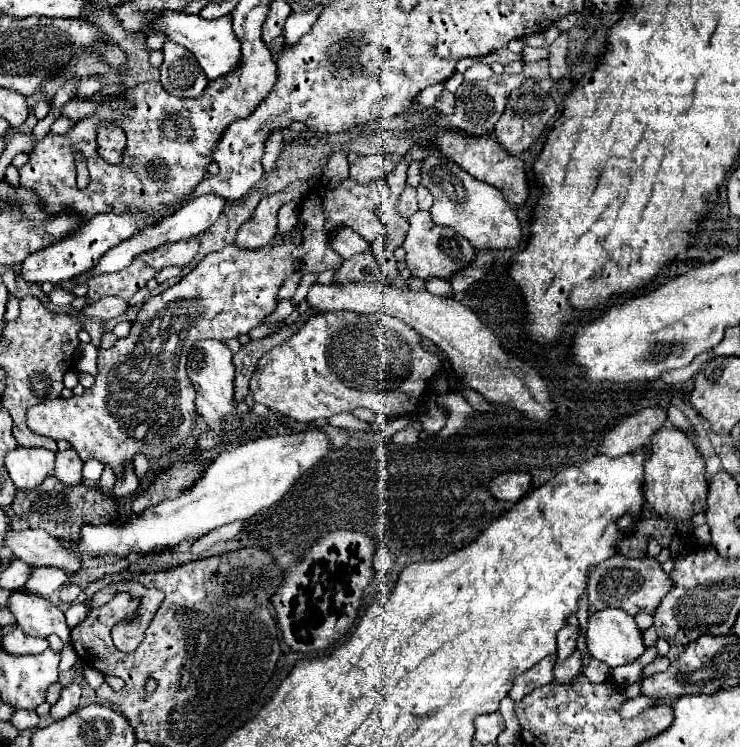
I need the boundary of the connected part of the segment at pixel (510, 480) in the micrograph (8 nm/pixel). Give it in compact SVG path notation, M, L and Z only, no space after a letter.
M506 472L490 482L490 492L494 498L504 502L516 502L530 490L532 476L528 472Z

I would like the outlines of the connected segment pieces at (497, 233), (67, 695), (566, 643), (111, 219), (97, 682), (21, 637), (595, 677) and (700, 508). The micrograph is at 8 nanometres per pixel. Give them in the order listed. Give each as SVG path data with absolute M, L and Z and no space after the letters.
M430 154L420 160L420 184L430 190L434 196L434 204L430 208L432 220L436 224L444 224L462 234L476 250L500 250L500 248L516 248L522 238L520 222L516 212L504 200L500 190L488 186L466 170L462 170L456 162L442 154Z
M72 682L72 684L64 686L64 688L62 688L62 694L60 694L60 698L58 698L58 702L52 704L52 708L50 708L52 720L58 722L58 720L64 720L68 714L72 714L72 712L78 708L80 694L82 694L80 684Z
M564 626L558 632L558 648L556 648L556 664L564 662L576 650L578 626Z
M126 212L126 214L96 214L92 216L84 230L80 228L80 232L76 232L76 236L68 236L68 240L62 240L60 244L52 244L52 248L44 248L44 252L36 252L36 256L28 256L28 260L24 260L22 264L22 272L20 276L32 284L60 284L72 276L78 276L80 272L86 272L88 268L92 268L92 264L96 264L96 260L100 260L102 252L108 252L112 246L118 246L122 240L134 236L136 232L140 232L142 228L150 226L156 220L158 212Z
M85 668L83 671L83 675L89 686L96 690L104 681L104 675L101 672L98 672L97 670L94 670L94 668Z
M16 628L12 632L6 632L6 636L2 640L2 648L10 654L40 654L48 648L48 640L28 636L20 628Z
M594 658L590 660L588 666L584 668L584 675L596 684L603 683L610 679L610 668L603 662Z
M664 426L660 428L650 444L650 458L644 462L644 496L648 506L664 520L674 522L690 522L694 514L702 514L706 510L708 496L708 480L702 454L678 428Z

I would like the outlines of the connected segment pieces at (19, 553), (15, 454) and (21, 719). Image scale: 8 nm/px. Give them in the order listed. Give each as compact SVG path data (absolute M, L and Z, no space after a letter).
M8 528L4 546L10 548L16 558L28 562L30 566L56 566L68 574L80 570L80 564L72 560L72 554L62 546L62 542L48 536L48 532L44 530Z
M18 446L16 450L8 452L4 464L16 488L30 490L36 488L46 476L52 474L54 468L54 452L46 448L24 448Z
M16 710L10 718L10 724L18 730L24 730L24 728L32 728L32 726L38 726L38 714L32 710L32 712L26 712L26 710Z

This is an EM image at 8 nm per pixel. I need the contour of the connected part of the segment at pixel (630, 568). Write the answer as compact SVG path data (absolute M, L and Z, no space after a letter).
M618 554L612 560L606 560L604 564L592 568L592 576L588 578L588 600L594 610L620 608L632 616L638 612L652 614L662 602L662 598L672 590L672 586L672 578L662 570L656 558L646 556L642 560L632 560Z

